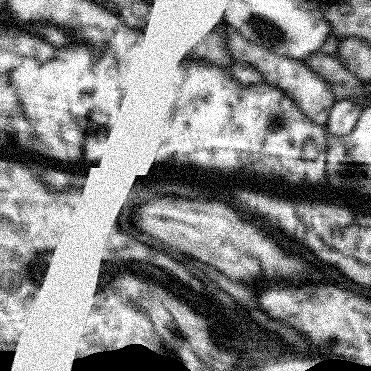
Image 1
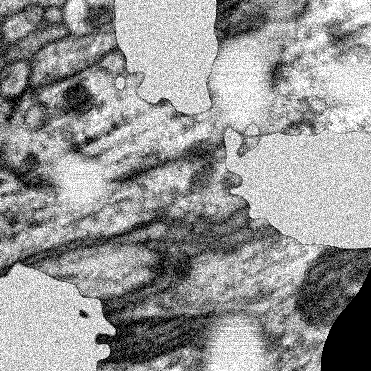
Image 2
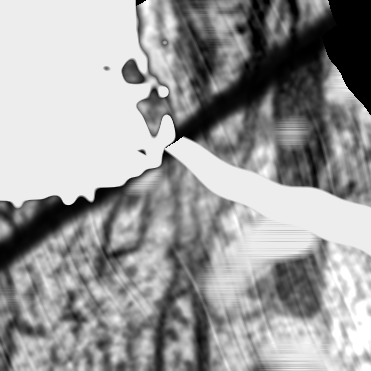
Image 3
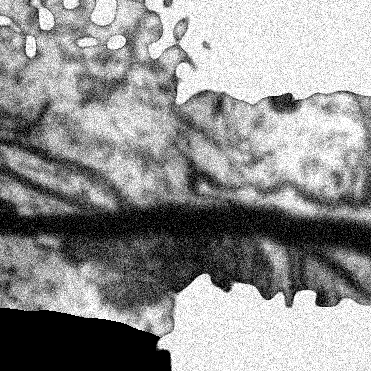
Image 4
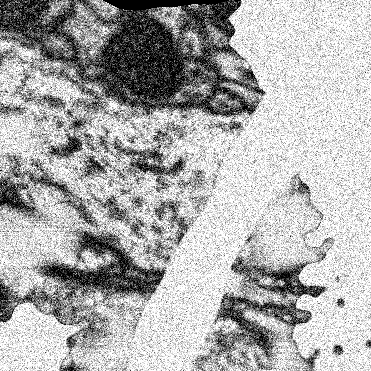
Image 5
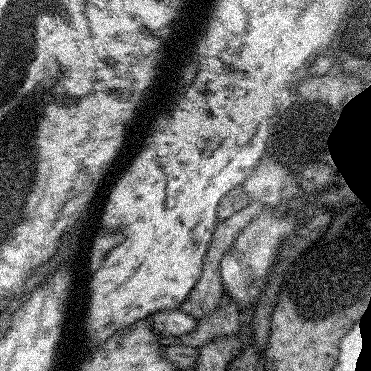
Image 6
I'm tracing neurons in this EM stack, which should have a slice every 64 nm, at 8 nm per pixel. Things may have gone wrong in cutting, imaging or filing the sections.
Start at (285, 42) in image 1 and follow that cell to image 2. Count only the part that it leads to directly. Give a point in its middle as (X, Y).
(106, 1)

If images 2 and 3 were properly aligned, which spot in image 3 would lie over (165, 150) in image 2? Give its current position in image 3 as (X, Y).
(91, 239)

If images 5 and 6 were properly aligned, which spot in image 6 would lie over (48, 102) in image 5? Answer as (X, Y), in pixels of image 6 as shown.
(261, 50)

